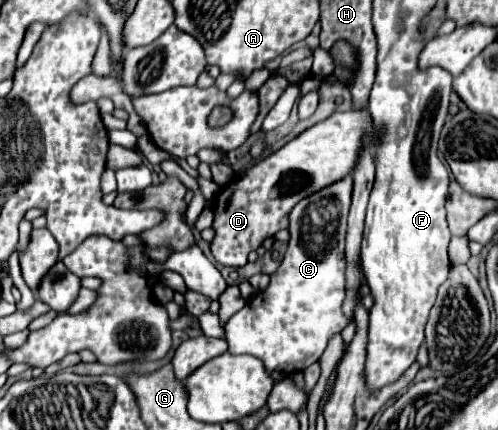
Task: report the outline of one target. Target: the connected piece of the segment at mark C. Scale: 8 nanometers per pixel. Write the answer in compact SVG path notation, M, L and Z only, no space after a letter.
M352 176L334 182L296 204L296 208L290 214L288 250L278 270L270 276L268 288L262 290L262 294L256 294L252 300L248 300L246 306L240 312L236 312L224 326L230 354L256 356L264 362L264 366L270 372L292 376L296 372L304 372L310 364L318 362L330 338L346 328L348 320L344 318L340 306L344 300L344 236L350 196L352 196Z

